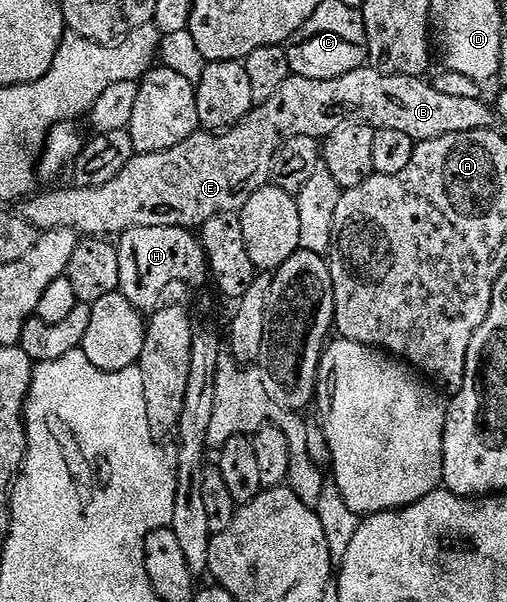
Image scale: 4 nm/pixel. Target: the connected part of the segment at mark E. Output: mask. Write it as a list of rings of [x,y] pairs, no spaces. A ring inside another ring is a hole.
[[[364,68],[340,78],[309,80],[289,77],[268,102],[258,103],[251,113],[231,129],[197,132],[189,136],[189,140],[177,144],[177,148],[169,148],[160,154],[136,154],[133,160],[129,160],[129,164],[125,164],[125,168],[121,168],[121,172],[117,172],[117,176],[113,176],[113,180],[109,180],[109,184],[101,184],[101,188],[70,188],[51,190],[48,194],[36,193],[22,203],[21,217],[40,232],[74,232],[79,236],[118,236],[133,226],[201,228],[205,220],[213,216],[242,211],[249,196],[268,185],[275,153],[287,139],[305,136],[312,140],[322,140],[349,122],[358,122],[360,126],[369,126],[374,131],[402,132],[403,74],[382,74],[380,70]]]

